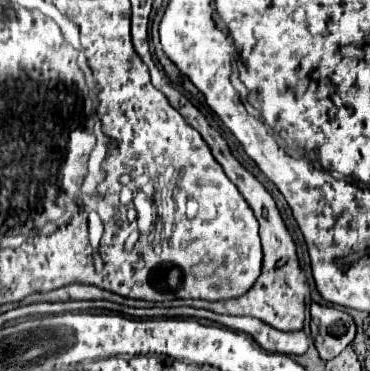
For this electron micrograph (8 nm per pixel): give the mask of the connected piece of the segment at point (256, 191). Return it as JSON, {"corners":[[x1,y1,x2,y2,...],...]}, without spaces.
{"corners":[[237,160,229,162,227,166,223,164,225,174,229,176,229,180,239,188,239,192,243,194,243,198,247,200,247,204,251,206,251,210,255,212,255,218,259,220,259,236,261,236,261,244,263,244,263,274,259,276,259,280,255,282,255,286,233,300,225,300,225,302,205,302,205,300,189,300,189,306,193,308,205,308,205,310,213,310,217,314,231,314,231,316,253,316,259,318,263,322,267,322,269,326,283,330,283,332,291,332,291,330,301,330,303,328,303,320,305,320,305,294,309,292,307,282,303,282,303,274,299,268,299,260,297,260,297,252,295,252,295,244,293,238,289,236,279,210,275,206,275,200,271,198,271,194,263,188,263,184,249,174]]}

